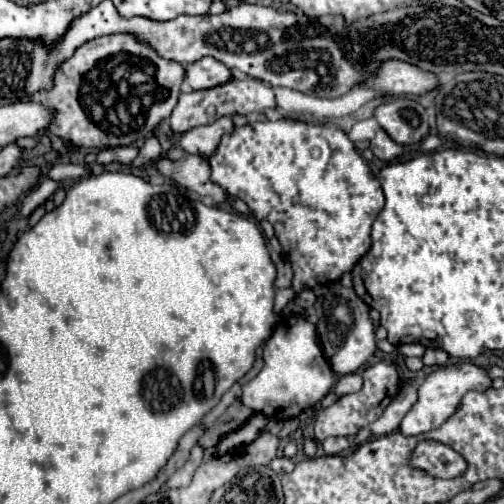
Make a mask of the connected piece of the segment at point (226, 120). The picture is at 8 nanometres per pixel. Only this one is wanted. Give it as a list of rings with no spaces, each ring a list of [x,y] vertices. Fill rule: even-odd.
[[[221,117],[219,121],[215,121],[213,125],[205,125],[205,127],[195,127],[183,135],[179,135],[177,139],[171,137],[171,141],[177,141],[177,145],[185,151],[185,153],[193,153],[193,155],[201,155],[201,157],[211,157],[217,151],[217,145],[221,141],[221,137],[225,133],[233,133],[235,125],[231,121],[231,117]]]

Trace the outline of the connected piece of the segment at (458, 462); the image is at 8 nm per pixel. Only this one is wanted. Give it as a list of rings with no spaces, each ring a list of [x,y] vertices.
[[[429,441],[429,445],[417,445],[409,457],[409,465],[437,479],[461,477],[467,469],[467,461],[455,449],[433,441]]]

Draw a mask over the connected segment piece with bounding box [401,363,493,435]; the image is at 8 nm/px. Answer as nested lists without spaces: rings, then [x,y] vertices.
[[[455,363],[455,365],[445,365],[427,375],[423,385],[419,387],[419,399],[411,407],[411,411],[405,415],[401,421],[401,433],[403,435],[419,435],[427,433],[431,429],[441,427],[461,405],[461,399],[467,391],[487,391],[491,387],[491,377],[483,367],[477,367],[473,363]]]

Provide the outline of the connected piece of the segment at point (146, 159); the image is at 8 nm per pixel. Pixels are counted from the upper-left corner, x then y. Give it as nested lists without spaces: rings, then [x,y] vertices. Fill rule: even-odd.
[[[151,137],[151,139],[147,139],[143,143],[143,147],[139,147],[139,155],[135,157],[133,165],[135,167],[143,167],[143,165],[147,165],[151,161],[157,161],[159,155],[161,155],[161,145],[159,145],[157,137]]]

